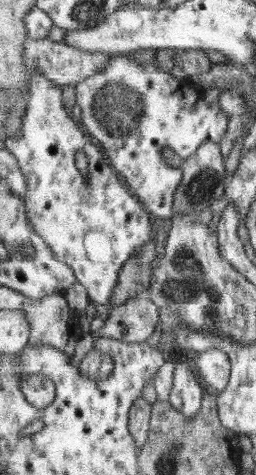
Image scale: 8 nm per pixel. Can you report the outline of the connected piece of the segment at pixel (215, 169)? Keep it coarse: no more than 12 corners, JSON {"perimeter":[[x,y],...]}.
{"perimeter":[[218,142],[180,161],[175,215],[204,211],[229,178]]}

